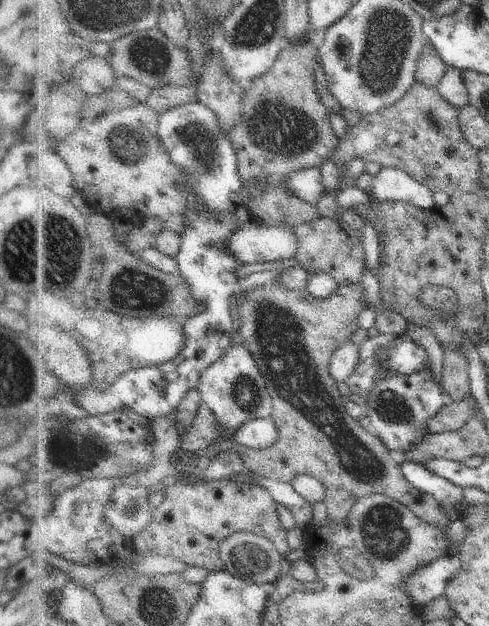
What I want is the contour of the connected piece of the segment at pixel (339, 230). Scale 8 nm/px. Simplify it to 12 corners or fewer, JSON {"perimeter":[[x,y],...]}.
{"perimeter":[[340,218],[294,227],[297,260],[341,285],[367,266],[363,232]]}

